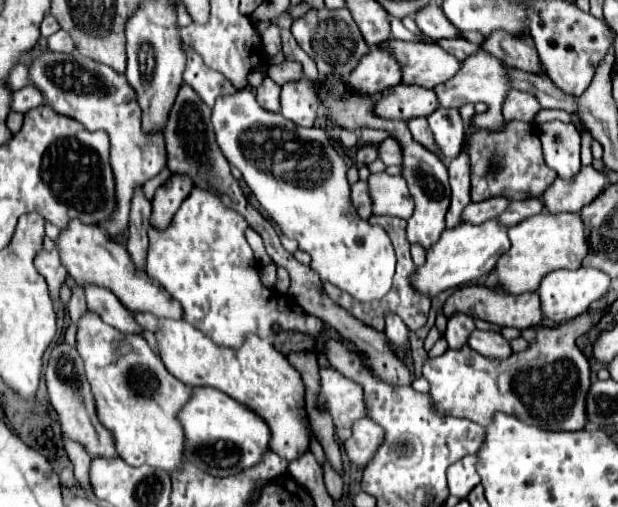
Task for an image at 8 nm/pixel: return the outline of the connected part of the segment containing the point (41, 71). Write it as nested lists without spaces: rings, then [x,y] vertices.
[[[45,52],[29,64],[29,84],[33,84],[41,94],[47,106],[51,106],[57,114],[75,118],[87,130],[105,130],[111,142],[109,148],[109,164],[113,168],[115,178],[115,198],[117,206],[113,218],[103,222],[103,228],[109,236],[123,236],[127,232],[131,198],[137,186],[151,180],[159,170],[165,168],[165,142],[161,134],[147,136],[141,130],[141,108],[137,106],[135,94],[127,84],[125,76],[113,72],[113,68],[105,64],[97,64],[91,58],[81,54],[61,54],[61,52]]]

